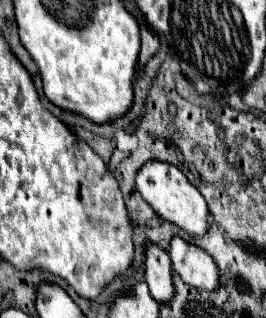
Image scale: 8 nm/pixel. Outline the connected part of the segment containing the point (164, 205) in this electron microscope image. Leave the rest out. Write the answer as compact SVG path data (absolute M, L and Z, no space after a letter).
M148 161L136 175L136 187L142 193L142 197L146 199L146 203L166 221L172 221L174 225L178 225L180 229L188 231L194 237L202 237L204 233L208 233L210 227L210 211L206 205L206 199L200 195L200 191L186 179L186 175L170 165L170 163L160 163L160 161Z

